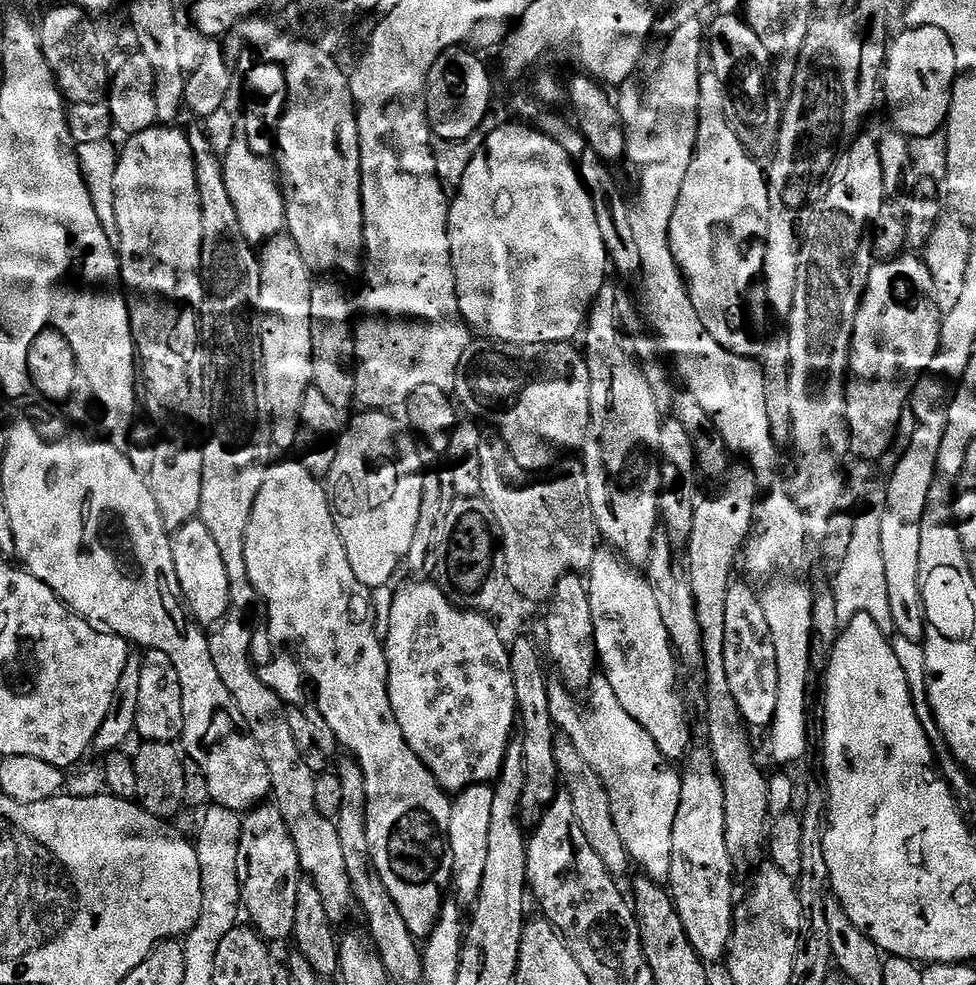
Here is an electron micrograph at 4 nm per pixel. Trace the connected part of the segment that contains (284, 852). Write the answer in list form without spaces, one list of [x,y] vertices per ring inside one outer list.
[[[279,807],[253,808],[243,817],[237,874],[240,902],[257,932],[269,942],[288,940],[298,914],[298,890],[302,869],[294,838],[282,818]]]

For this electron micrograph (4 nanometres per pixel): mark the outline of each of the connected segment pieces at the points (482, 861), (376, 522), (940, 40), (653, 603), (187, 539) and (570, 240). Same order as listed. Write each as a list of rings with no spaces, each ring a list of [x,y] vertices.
[[[475,784],[464,789],[452,800],[452,813],[450,814],[450,850],[452,851],[452,879],[454,881],[454,892],[468,903],[475,905],[480,899],[482,890],[482,878],[486,874],[486,849],[490,843],[490,812],[494,806],[495,787],[492,784]]]
[[[364,410],[359,414],[361,416],[354,417],[349,424],[347,421],[335,441],[336,457],[326,477],[326,484],[330,489],[332,517],[342,538],[342,546],[346,546],[350,567],[362,586],[375,590],[391,585],[392,575],[407,561],[414,530],[418,526],[426,467],[420,457],[421,445],[417,437],[392,417],[395,415],[384,410]]]
[[[934,26],[903,29],[900,37],[893,39],[888,45],[888,58],[884,62],[882,73],[882,96],[888,99],[888,108],[892,111],[891,127],[904,137],[917,140],[941,131],[947,125],[948,111],[952,101],[952,91],[958,72],[958,58],[954,58],[954,45],[950,38],[942,34]]]
[[[604,551],[594,554],[594,562],[586,573],[599,667],[614,694],[618,694],[622,710],[654,738],[663,756],[670,762],[683,761],[693,747],[692,728],[688,725],[688,712],[676,685],[678,657],[662,623],[654,590],[648,584],[647,575],[640,573],[639,576],[636,573],[639,571],[619,552]]]
[[[197,518],[175,529],[171,538],[174,570],[178,570],[178,582],[182,586],[189,613],[201,626],[219,625],[232,607],[232,587],[230,574],[226,574],[226,562],[222,562],[222,553],[218,551],[214,537]]]
[[[524,122],[516,124],[501,123],[491,134],[484,137],[484,144],[474,154],[470,166],[466,166],[466,174],[459,188],[455,189],[448,205],[448,233],[450,234],[450,254],[456,279],[456,293],[460,303],[462,318],[469,329],[477,337],[493,341],[497,344],[563,344],[572,342],[581,335],[585,327],[592,304],[598,294],[606,286],[604,280],[610,273],[610,261],[606,242],[602,242],[602,229],[598,226],[598,217],[594,212],[594,202],[586,190],[575,163],[546,134],[537,132],[535,128]]]

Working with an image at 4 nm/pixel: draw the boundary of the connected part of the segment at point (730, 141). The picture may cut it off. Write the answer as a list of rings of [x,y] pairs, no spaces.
[[[705,71],[700,77],[696,152],[690,170],[686,170],[674,218],[670,218],[668,241],[688,286],[690,302],[694,302],[710,338],[735,356],[756,358],[763,353],[764,327],[770,317],[763,282],[770,194],[761,161],[738,142],[738,134],[724,116],[724,101],[722,82],[715,72]]]

